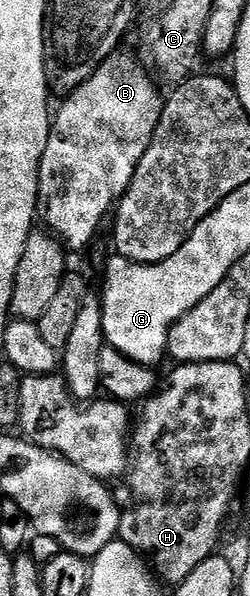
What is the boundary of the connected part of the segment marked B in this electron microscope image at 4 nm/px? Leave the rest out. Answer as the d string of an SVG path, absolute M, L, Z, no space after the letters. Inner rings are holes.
M116 53L112 55L110 59L105 60L105 62L103 62L72 95L66 96L66 98L60 102L63 104L60 105L59 112L57 110L54 112L51 120L49 141L45 145L45 153L39 162L39 196L37 197L37 205L35 206L38 222L42 224L50 234L54 235L55 238L63 244L64 248L71 253L74 253L74 251L85 250L86 247L94 241L95 234L99 231L99 226L101 226L106 219L108 222L113 208L118 204L119 200L123 198L123 194L129 189L129 185L135 176L137 165L141 165L141 157L145 157L145 149L149 149L149 145L153 141L153 133L161 121L161 113L163 112L165 99L162 94L159 96L160 84L156 82L152 72L148 70L146 66L143 68L137 60L130 59L129 56L123 54L124 53Z

